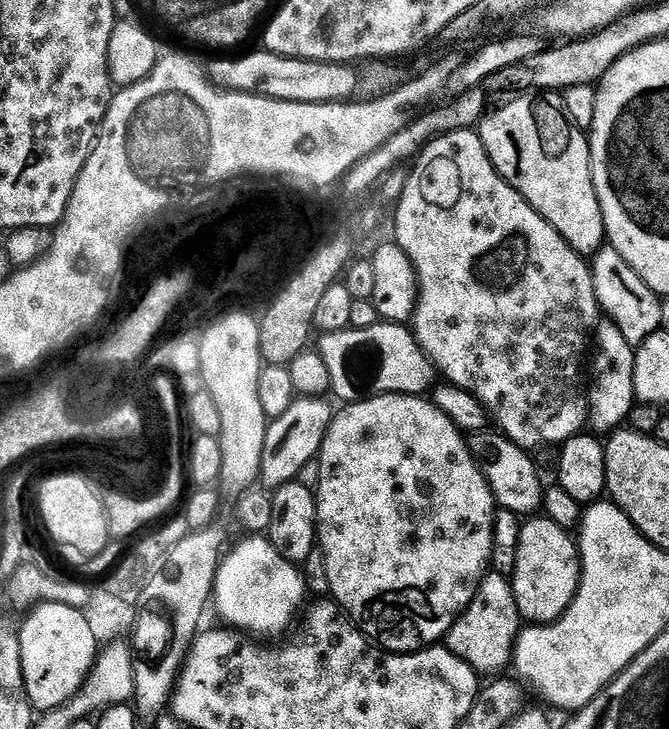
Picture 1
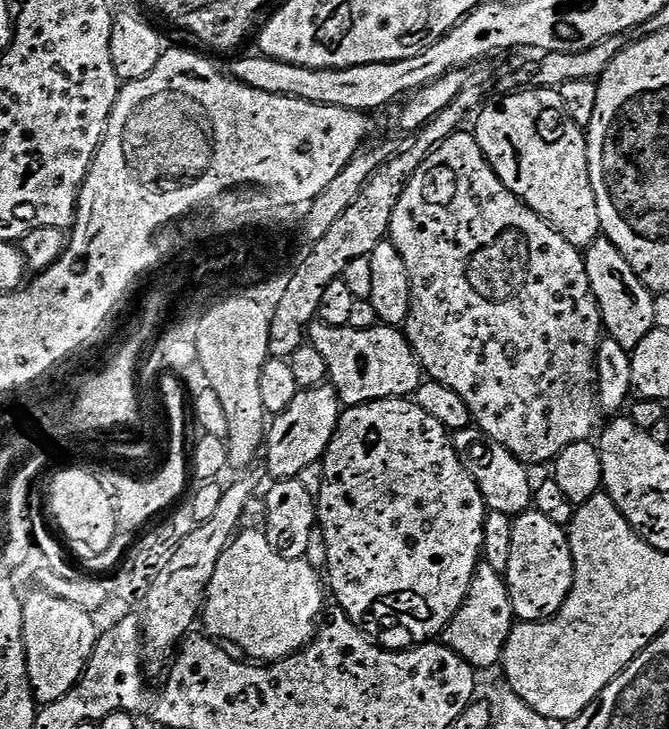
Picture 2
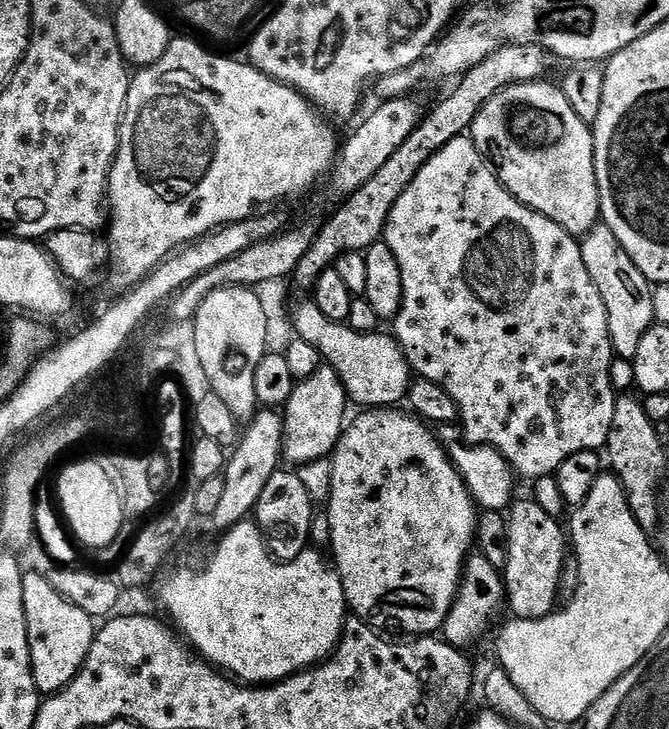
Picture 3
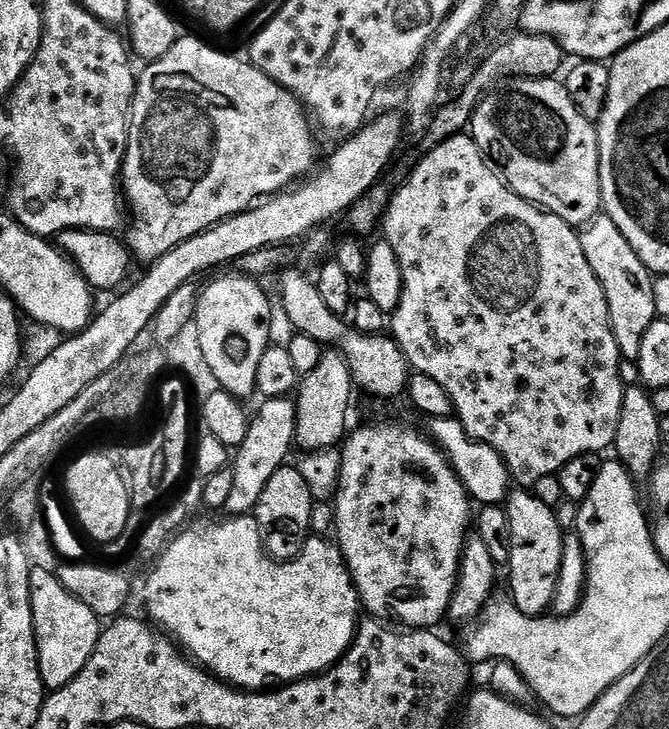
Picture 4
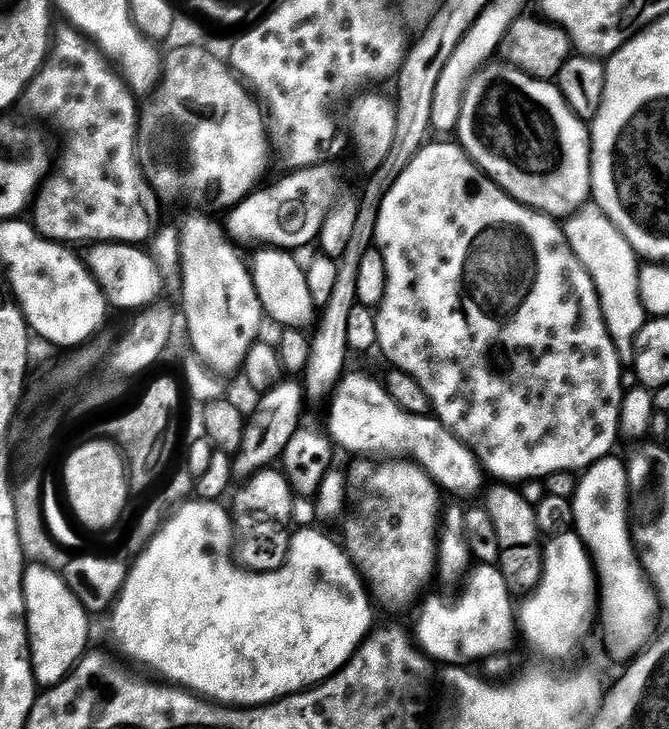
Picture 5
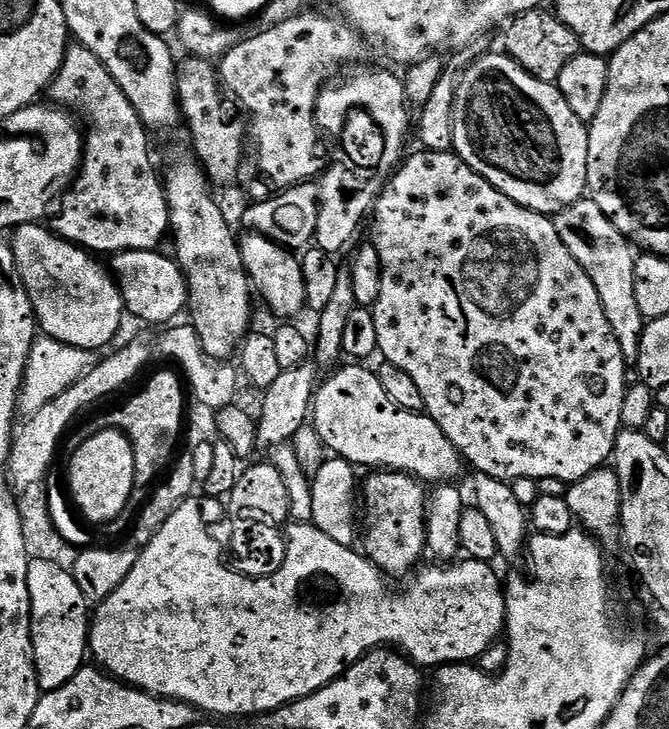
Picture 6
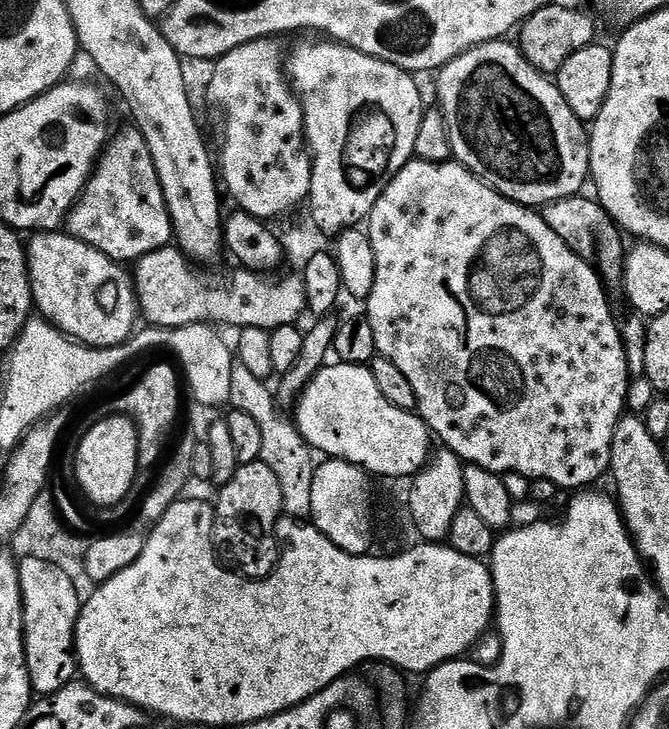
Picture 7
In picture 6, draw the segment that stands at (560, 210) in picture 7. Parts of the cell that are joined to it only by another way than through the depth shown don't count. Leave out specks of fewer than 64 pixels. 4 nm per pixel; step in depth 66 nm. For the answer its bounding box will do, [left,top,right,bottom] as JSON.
[554,198,646,368]

